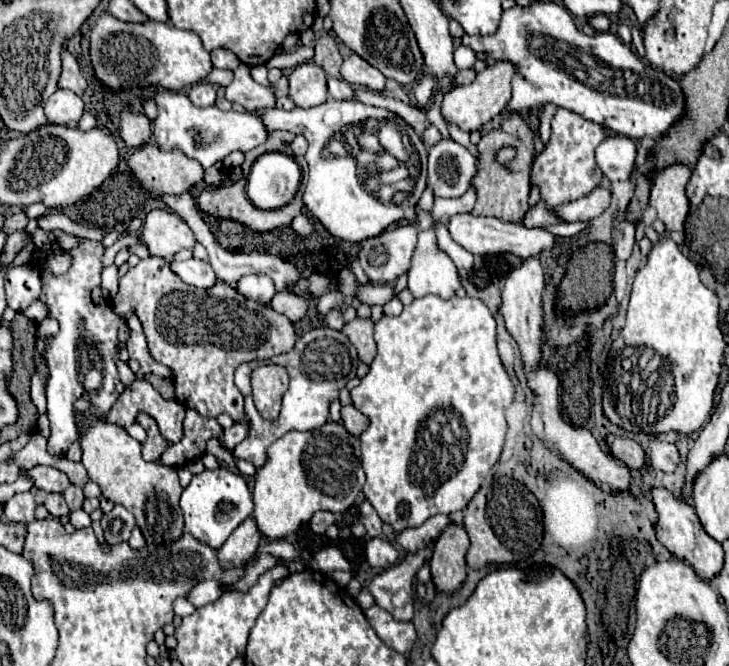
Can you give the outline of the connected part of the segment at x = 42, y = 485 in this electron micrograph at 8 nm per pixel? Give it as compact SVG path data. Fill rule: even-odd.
M35 466L27 470L27 474L33 478L35 486L45 492L65 492L67 486L71 484L61 470L55 470L49 466Z

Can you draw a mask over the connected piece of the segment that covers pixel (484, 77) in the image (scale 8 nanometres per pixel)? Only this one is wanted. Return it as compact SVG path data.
M493 62L485 70L477 74L473 84L457 86L445 92L441 102L441 116L447 124L459 126L463 132L475 132L483 124L491 122L511 100L511 78L513 78L513 64L509 62Z

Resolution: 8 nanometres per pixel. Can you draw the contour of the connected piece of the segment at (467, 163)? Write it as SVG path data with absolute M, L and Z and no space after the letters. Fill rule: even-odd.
M441 140L429 148L429 186L433 188L435 196L443 198L459 198L471 188L471 180L477 174L475 158L467 148L453 140Z

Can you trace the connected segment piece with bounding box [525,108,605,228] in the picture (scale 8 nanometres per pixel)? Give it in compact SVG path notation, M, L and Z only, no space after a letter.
M565 108L557 110L557 114L551 120L551 140L545 146L545 150L537 154L533 160L531 182L539 184L541 202L527 210L525 214L527 228L541 228L547 224L561 222L557 220L557 216L553 216L553 212L549 212L549 208L583 198L598 185L603 173L595 162L595 148L601 140L605 140L603 126L589 122L571 110Z

